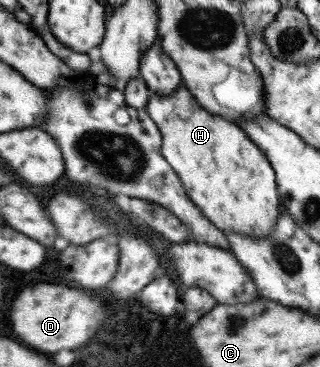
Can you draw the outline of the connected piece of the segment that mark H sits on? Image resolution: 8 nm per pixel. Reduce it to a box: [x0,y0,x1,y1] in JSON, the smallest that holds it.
[145,84,280,238]

